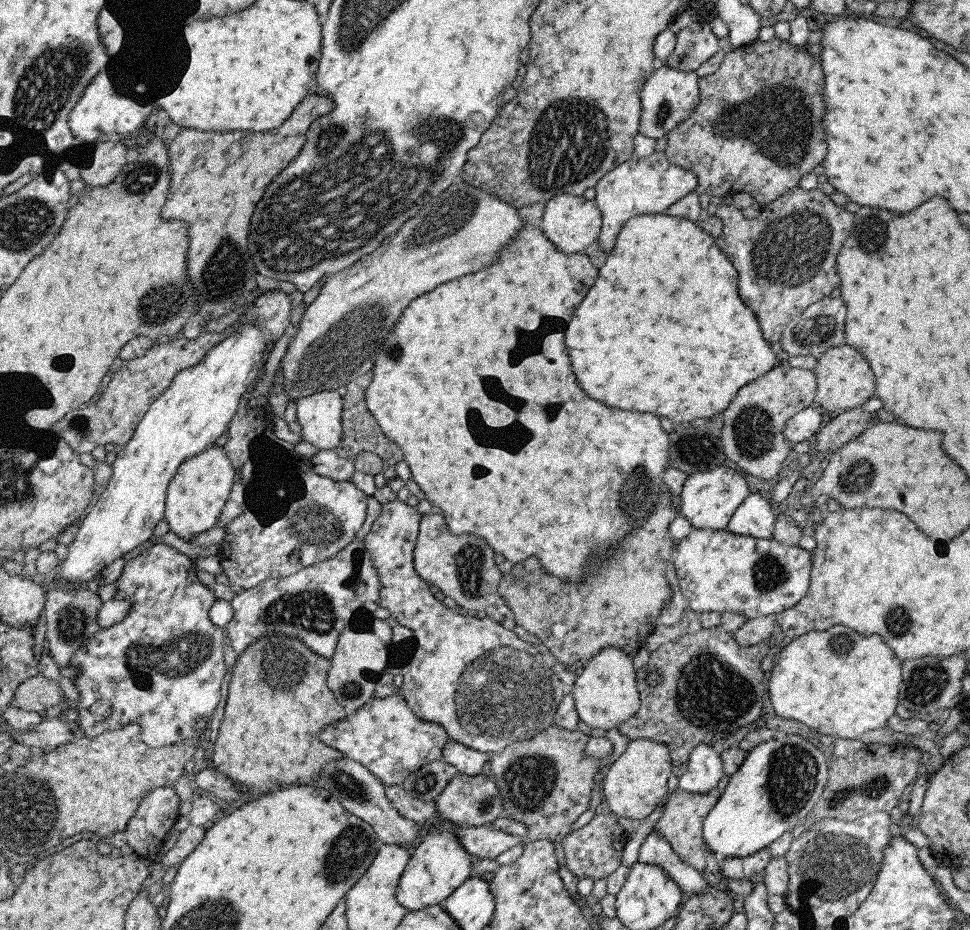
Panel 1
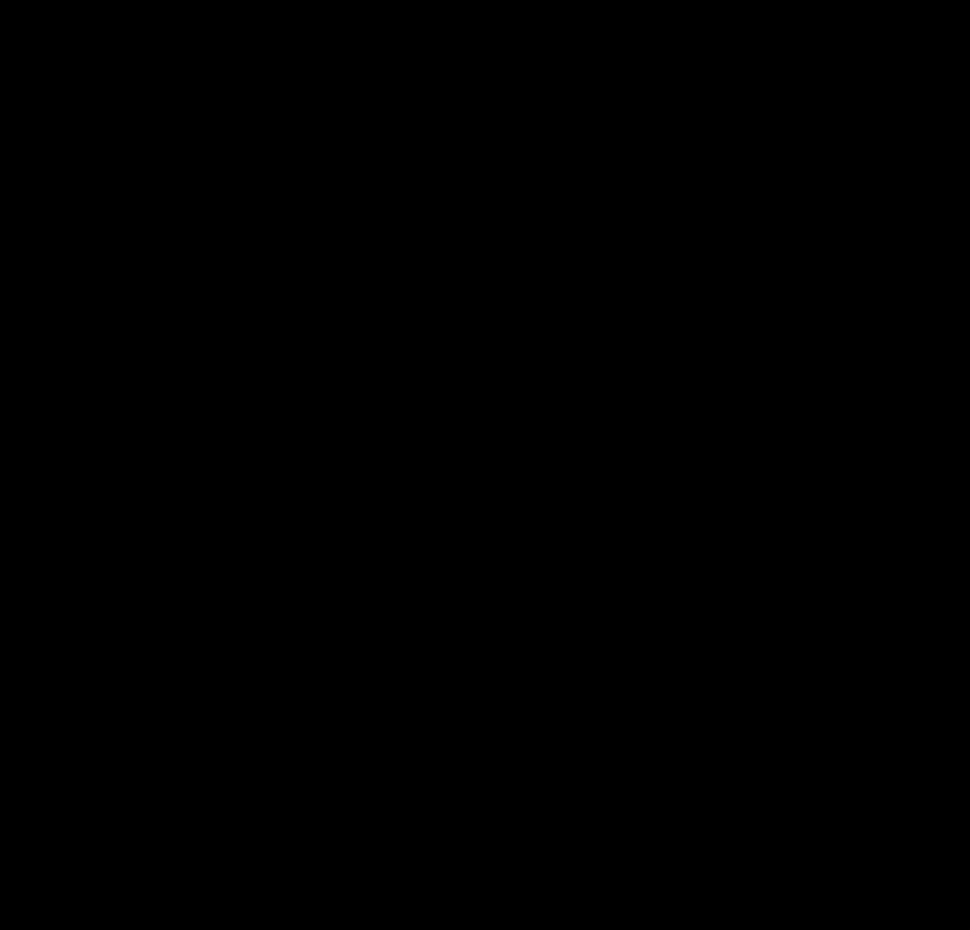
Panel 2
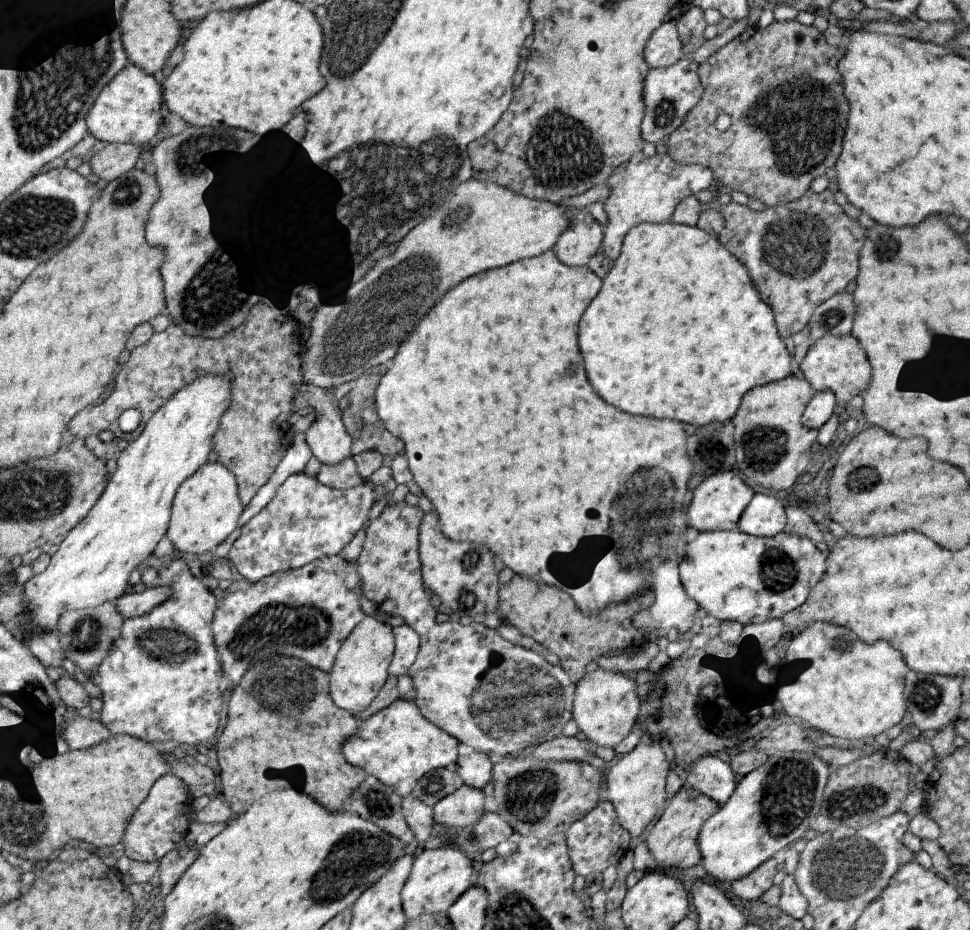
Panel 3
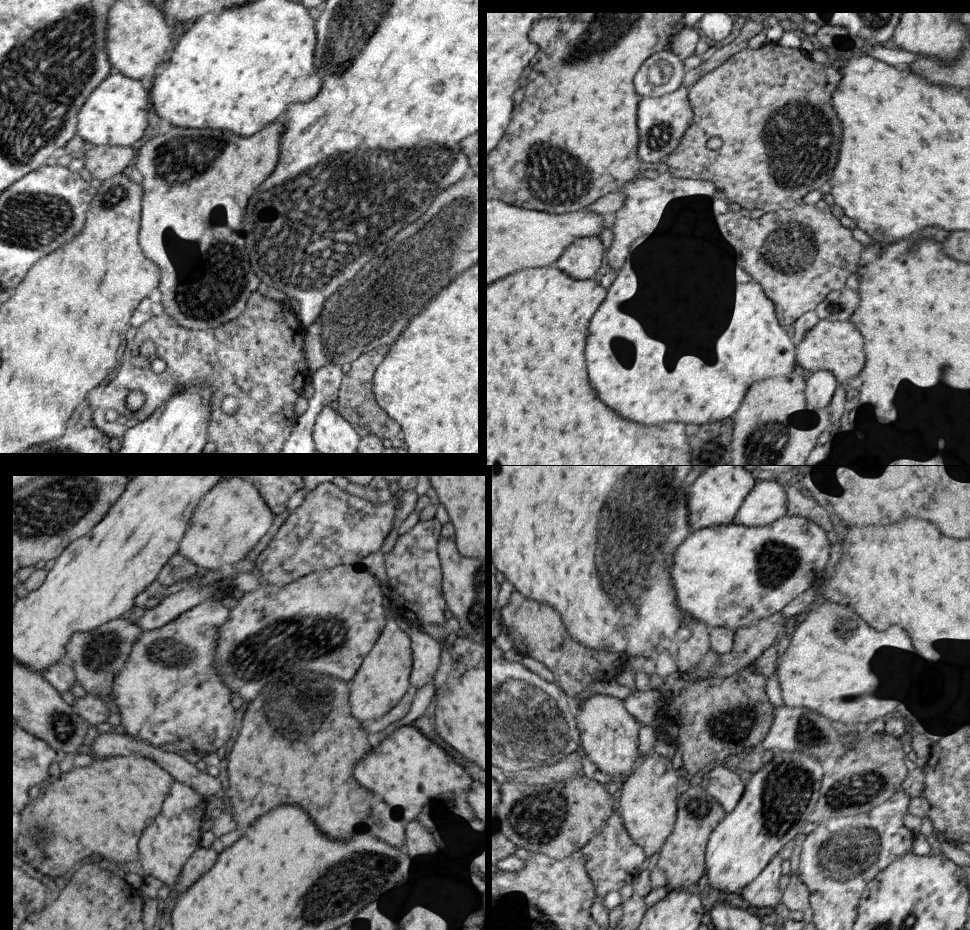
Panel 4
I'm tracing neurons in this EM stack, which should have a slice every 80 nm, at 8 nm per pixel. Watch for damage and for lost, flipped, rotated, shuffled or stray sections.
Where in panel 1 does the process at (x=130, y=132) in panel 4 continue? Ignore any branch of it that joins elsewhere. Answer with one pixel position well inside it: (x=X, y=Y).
(x=117, y=104)

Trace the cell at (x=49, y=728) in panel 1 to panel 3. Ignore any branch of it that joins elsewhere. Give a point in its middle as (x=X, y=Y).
(x=80, y=734)

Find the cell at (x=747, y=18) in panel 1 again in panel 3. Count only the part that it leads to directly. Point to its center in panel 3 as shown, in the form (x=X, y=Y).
(x=730, y=3)

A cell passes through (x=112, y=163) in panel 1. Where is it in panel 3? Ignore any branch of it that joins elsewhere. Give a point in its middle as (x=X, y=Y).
(x=114, y=161)

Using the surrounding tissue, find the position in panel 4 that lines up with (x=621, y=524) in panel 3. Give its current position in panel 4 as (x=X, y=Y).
(x=606, y=529)

